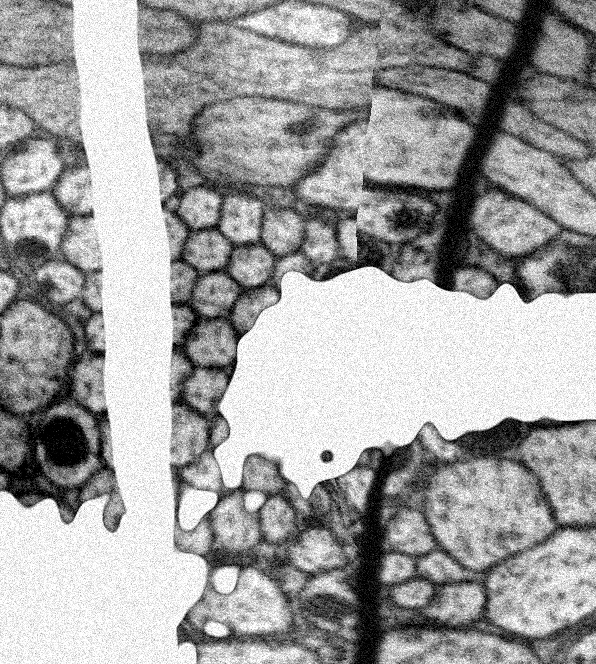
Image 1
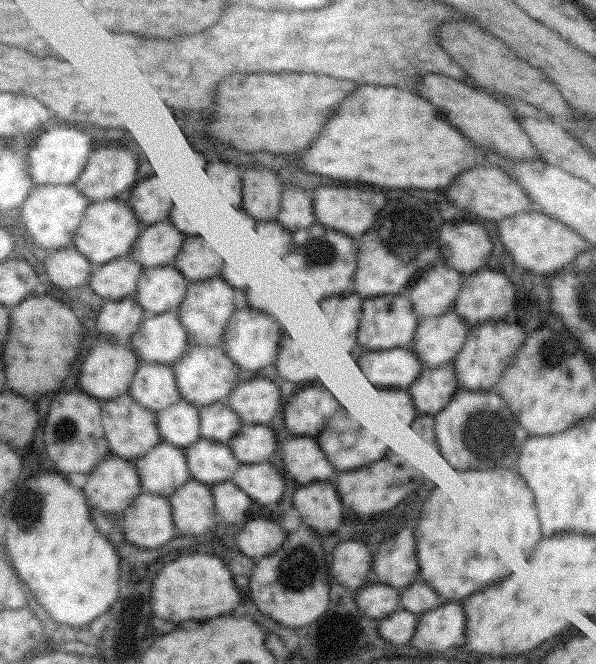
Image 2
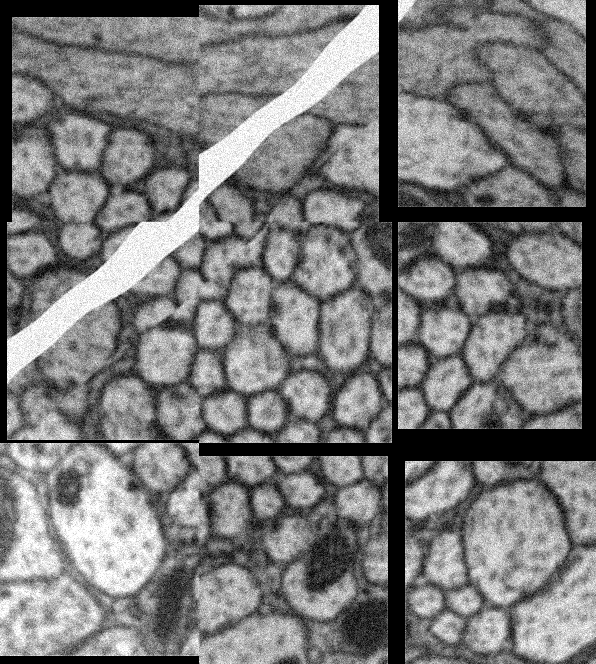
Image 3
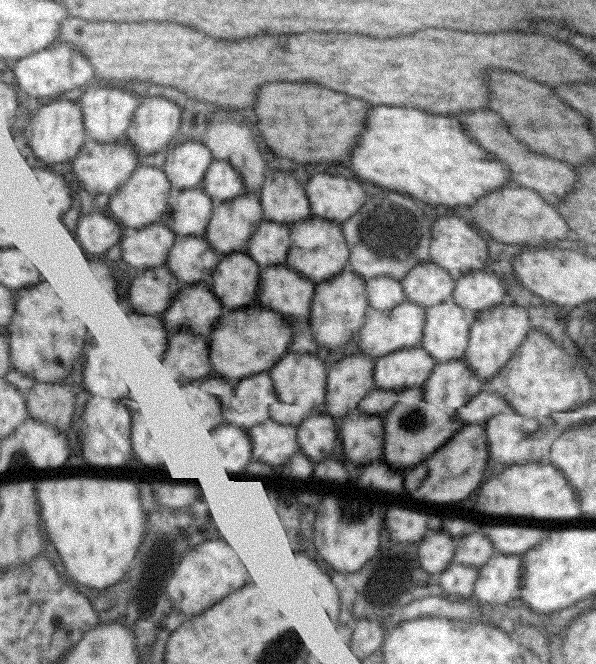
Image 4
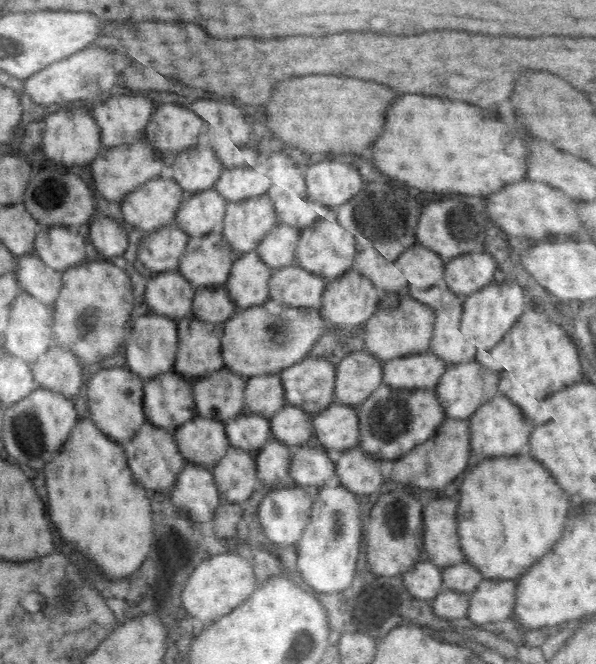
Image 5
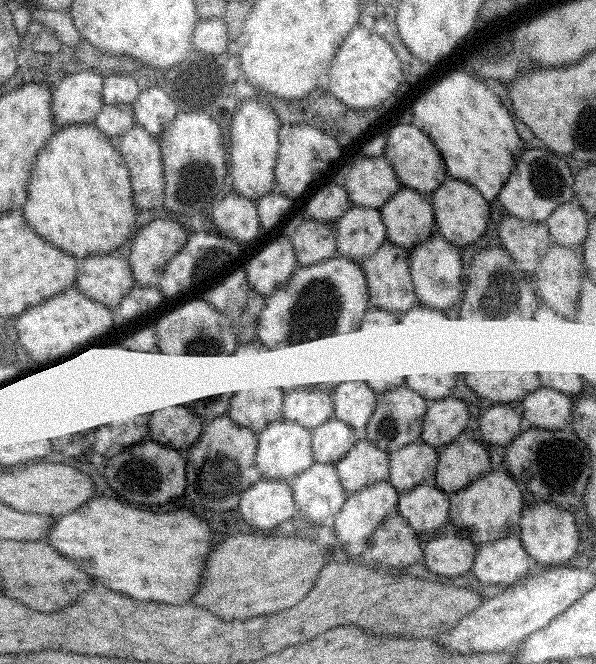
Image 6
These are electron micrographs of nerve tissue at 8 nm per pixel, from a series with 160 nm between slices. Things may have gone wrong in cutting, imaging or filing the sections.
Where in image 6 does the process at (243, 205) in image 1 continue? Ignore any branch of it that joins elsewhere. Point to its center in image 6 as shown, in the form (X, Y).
(356, 519)

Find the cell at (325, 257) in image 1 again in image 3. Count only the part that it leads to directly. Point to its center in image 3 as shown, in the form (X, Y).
(286, 217)

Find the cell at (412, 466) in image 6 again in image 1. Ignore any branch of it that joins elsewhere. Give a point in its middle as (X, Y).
(207, 251)

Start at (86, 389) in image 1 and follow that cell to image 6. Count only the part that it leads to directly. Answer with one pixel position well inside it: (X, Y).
(436, 272)

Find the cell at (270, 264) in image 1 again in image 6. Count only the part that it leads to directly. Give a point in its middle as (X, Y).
(365, 463)

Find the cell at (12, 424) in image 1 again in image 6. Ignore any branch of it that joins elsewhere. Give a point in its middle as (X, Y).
(526, 241)

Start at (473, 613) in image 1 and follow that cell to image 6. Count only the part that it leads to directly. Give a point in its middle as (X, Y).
(75, 100)

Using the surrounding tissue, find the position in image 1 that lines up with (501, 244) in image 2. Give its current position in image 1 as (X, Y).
(483, 233)

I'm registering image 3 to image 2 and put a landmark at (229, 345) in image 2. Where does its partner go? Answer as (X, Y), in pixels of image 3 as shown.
(269, 341)

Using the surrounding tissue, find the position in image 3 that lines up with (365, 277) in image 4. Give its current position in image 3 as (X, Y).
(372, 278)

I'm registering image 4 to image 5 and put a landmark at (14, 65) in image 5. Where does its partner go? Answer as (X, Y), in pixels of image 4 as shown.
(14, 46)

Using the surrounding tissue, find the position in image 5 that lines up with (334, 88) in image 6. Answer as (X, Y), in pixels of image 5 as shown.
(249, 571)

